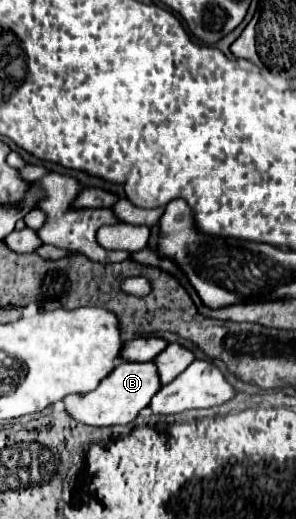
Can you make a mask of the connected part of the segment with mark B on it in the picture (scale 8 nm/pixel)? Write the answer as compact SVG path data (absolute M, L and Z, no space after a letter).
M123 361L113 369L111 377L105 377L97 389L85 393L85 395L71 395L65 397L67 411L73 419L85 423L85 425L127 425L131 423L141 409L145 409L151 403L151 397L161 389L161 379L157 373L157 365L153 361L144 363Z

